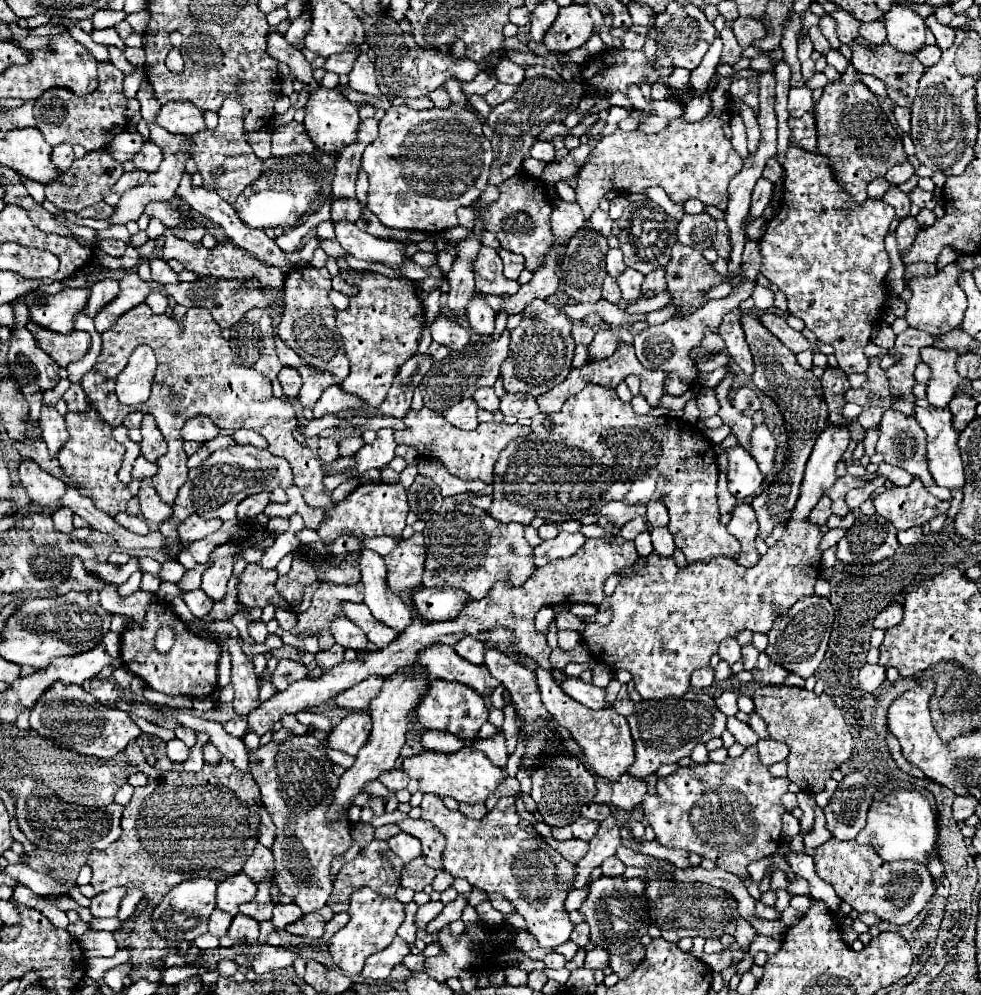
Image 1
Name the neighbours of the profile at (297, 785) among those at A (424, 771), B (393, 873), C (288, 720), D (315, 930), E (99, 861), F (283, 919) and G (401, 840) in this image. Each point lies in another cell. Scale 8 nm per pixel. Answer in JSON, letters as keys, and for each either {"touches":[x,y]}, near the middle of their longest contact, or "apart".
{"A":"apart","B":{"touches":[332,890]},"C":{"touches":[302,735]},"D":{"touches":[315,911]},"E":{"touches":[258,787]},"F":{"touches":[298,907]},"G":"apart"}

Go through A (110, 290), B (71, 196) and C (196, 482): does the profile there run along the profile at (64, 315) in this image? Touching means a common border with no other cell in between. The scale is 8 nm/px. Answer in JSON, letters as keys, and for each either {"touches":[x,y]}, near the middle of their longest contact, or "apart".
{"A":{"touches":[87,299]},"B":"apart","C":"apart"}

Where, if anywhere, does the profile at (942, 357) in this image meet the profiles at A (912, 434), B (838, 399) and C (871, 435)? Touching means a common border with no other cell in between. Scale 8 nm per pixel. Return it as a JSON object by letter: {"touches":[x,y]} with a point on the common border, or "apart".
{"A":"apart","B":"apart","C":"apart"}

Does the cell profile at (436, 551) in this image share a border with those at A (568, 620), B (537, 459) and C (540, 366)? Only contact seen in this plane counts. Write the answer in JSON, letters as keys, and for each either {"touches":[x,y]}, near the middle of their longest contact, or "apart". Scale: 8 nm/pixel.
{"A":"apart","B":{"touches":[503,521]},"C":"apart"}

